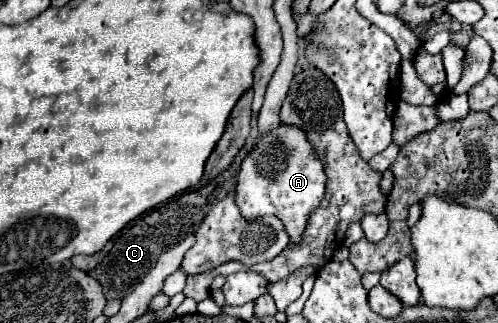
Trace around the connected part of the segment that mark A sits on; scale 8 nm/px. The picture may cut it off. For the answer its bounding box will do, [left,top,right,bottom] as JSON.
[236,124,324,242]

